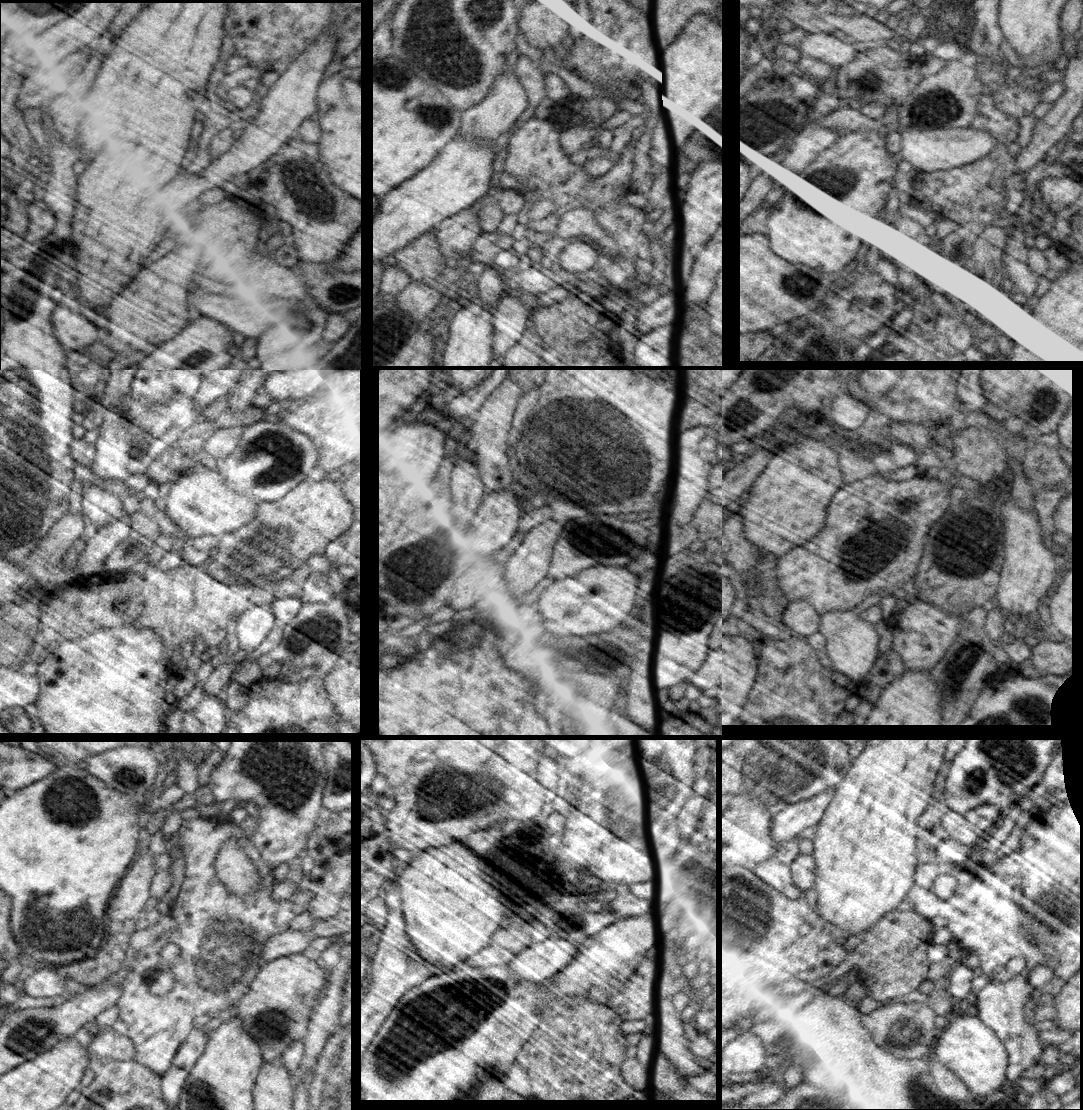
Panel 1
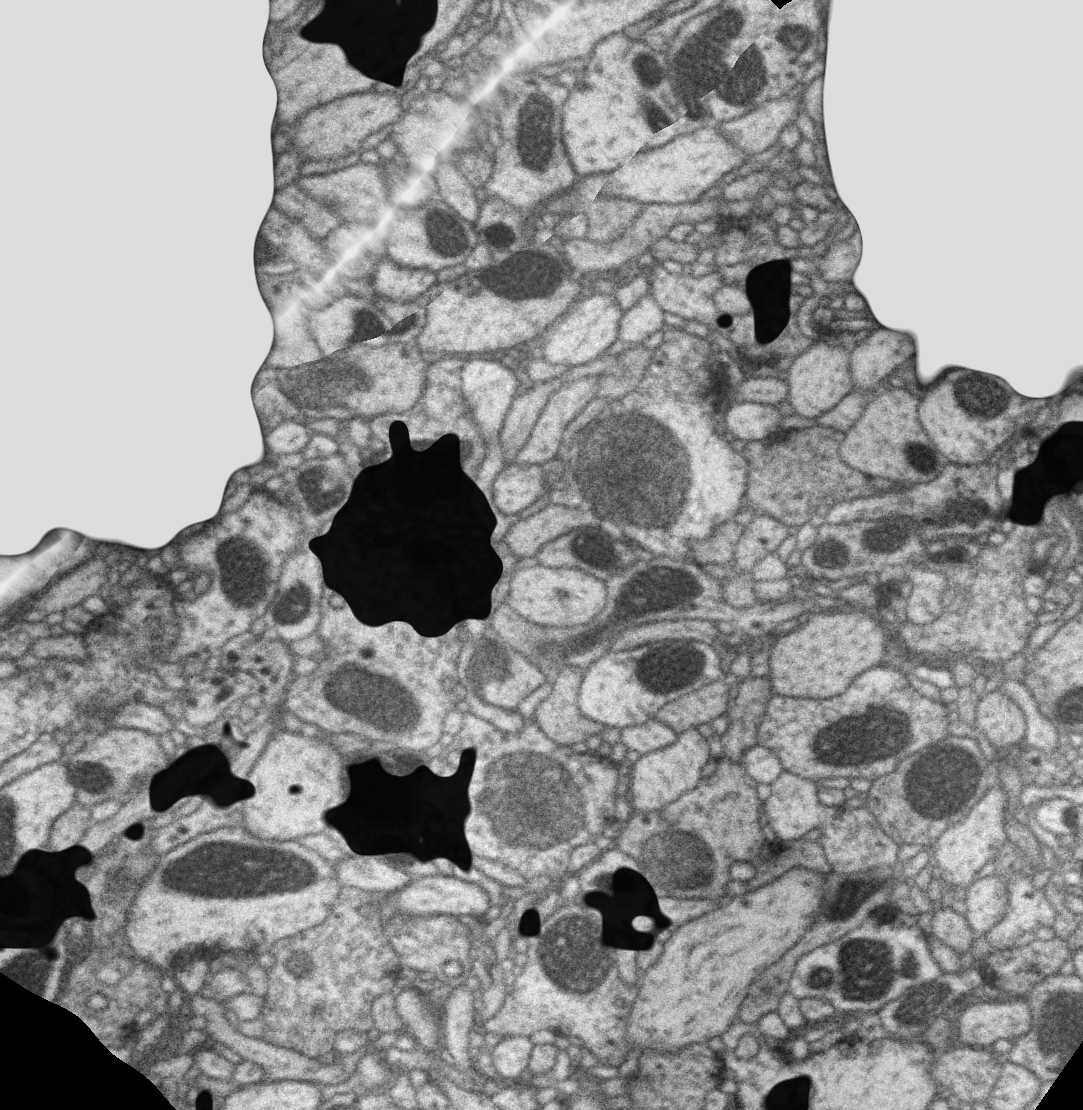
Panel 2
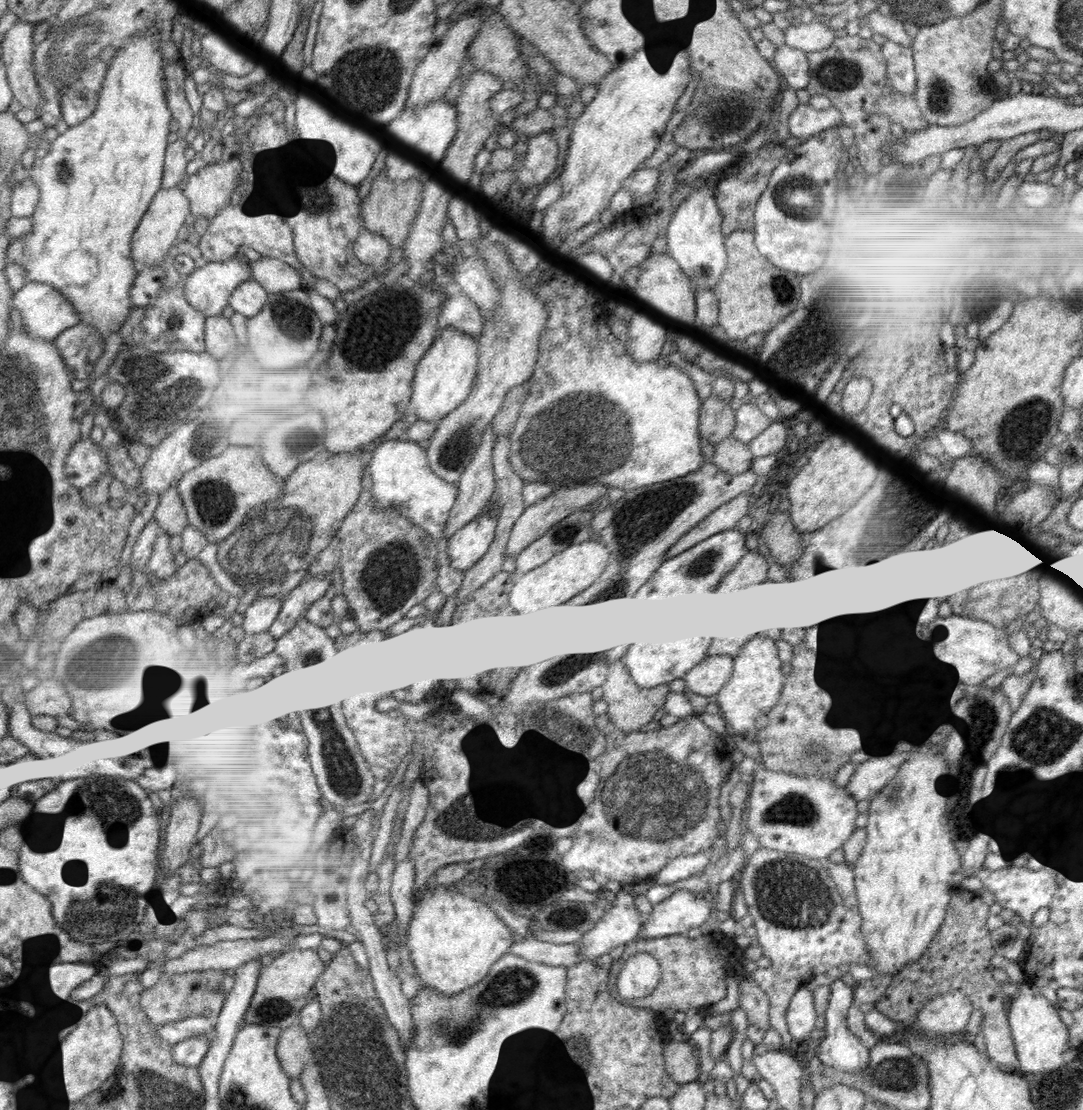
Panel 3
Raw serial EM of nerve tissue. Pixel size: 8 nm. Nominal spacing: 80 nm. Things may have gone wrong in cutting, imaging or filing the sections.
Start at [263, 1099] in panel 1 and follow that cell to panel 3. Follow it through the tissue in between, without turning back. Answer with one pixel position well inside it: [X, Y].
[294, 1041]

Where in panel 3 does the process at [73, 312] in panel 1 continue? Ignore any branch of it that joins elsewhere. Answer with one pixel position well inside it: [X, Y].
[46, 313]

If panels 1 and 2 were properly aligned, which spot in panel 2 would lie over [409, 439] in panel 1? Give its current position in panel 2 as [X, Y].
[490, 371]

